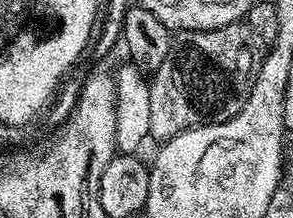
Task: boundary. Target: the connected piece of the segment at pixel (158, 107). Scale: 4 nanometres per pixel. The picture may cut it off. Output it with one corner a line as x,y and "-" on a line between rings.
243,20
216,30
185,30
176,33
169,56
165,56
161,68
154,70
150,79
150,137
159,138
158,141
164,143
173,136
190,130
192,126
201,126
209,122
221,124
240,114
251,98
264,53
259,39

